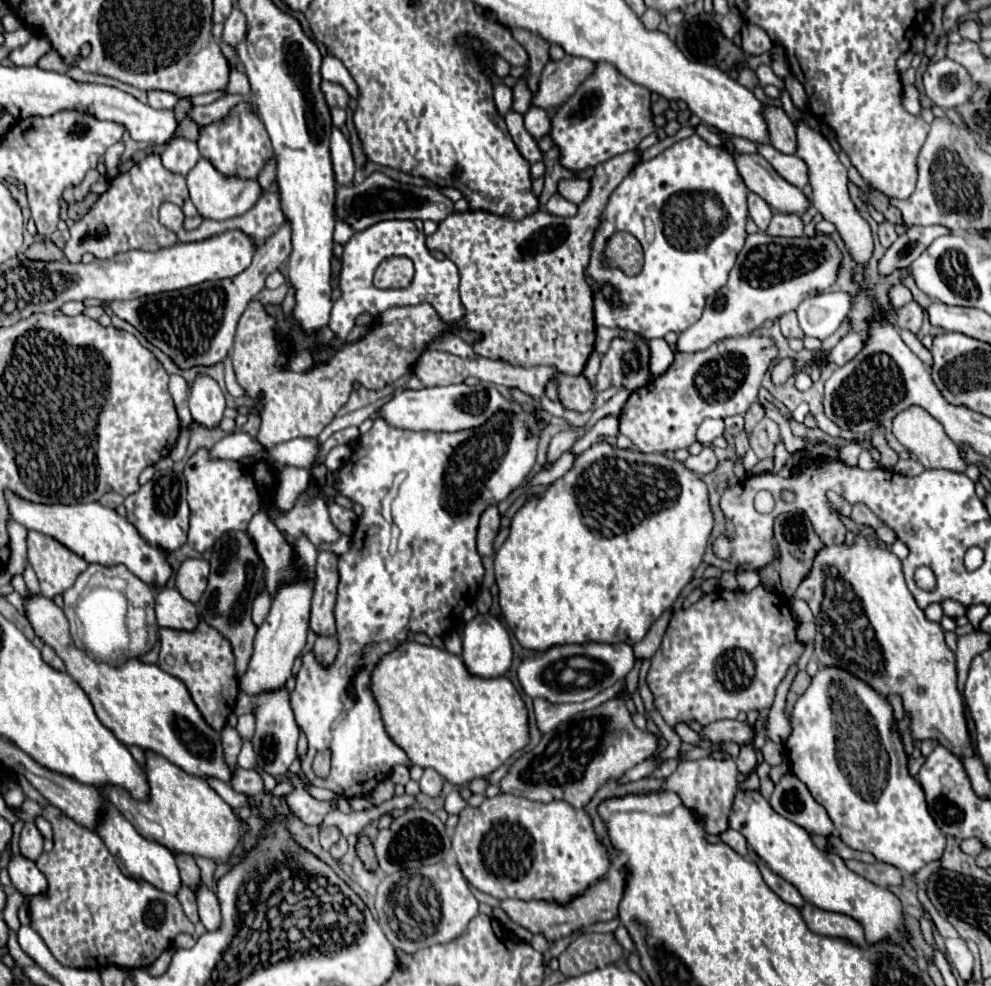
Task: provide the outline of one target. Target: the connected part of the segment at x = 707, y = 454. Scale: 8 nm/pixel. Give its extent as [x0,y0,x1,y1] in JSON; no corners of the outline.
[684,446,718,474]

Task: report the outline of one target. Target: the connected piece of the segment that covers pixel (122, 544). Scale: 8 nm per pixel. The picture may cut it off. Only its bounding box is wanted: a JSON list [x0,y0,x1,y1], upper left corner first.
[6,492,172,588]

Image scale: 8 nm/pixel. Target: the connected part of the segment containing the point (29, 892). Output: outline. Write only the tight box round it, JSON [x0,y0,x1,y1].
[8,856,46,898]

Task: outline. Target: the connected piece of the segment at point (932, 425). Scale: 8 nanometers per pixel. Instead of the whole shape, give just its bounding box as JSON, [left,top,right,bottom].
[892,406,968,474]

